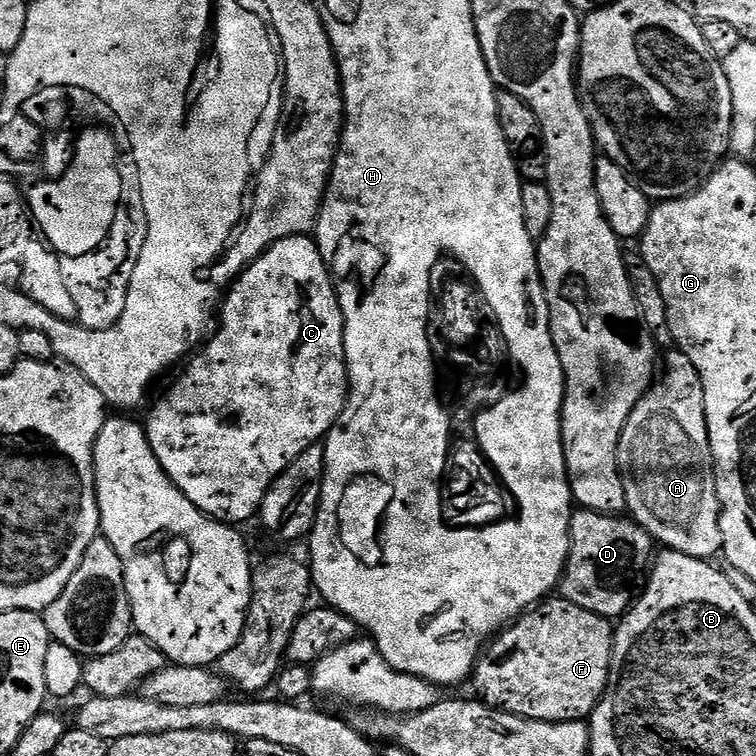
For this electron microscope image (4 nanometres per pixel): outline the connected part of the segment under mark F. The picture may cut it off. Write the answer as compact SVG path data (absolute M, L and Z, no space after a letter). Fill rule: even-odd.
M563 598L552 599L545 599L513 620L483 649L470 684L476 687L475 695L483 703L506 714L551 724L587 721L610 683L608 675L612 669L614 624L609 617L582 610L582 606L574 606L574 602Z

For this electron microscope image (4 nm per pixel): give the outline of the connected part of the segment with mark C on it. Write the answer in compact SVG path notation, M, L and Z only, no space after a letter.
M306 235L280 240L277 244L272 244L255 263L245 268L223 297L218 308L218 323L215 328L203 345L204 352L197 351L183 365L185 368L180 380L174 381L172 388L166 389L164 397L149 410L146 431L152 453L156 455L162 470L172 479L176 489L186 498L190 498L190 502L194 502L198 510L202 510L213 520L222 520L225 524L240 526L243 520L248 520L251 516L253 519L259 513L260 503L264 501L264 496L270 490L272 483L310 445L319 444L327 437L336 425L336 421L340 419L344 403L348 398L348 367L344 361L344 315L336 297L336 285L332 282L332 273L328 271L328 263L324 261L315 239L311 235Z

